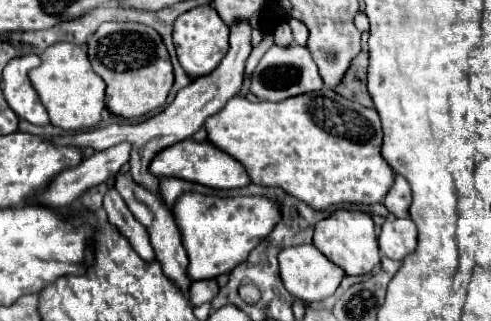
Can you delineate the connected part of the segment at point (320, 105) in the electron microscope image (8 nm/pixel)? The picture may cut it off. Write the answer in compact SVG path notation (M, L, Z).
M331 89L297 95L283 103L251 103L235 95L219 113L207 119L205 129L207 141L237 159L255 185L279 187L315 209L327 209L337 203L381 203L393 181L393 171L381 157L383 131L377 111L345 99Z

